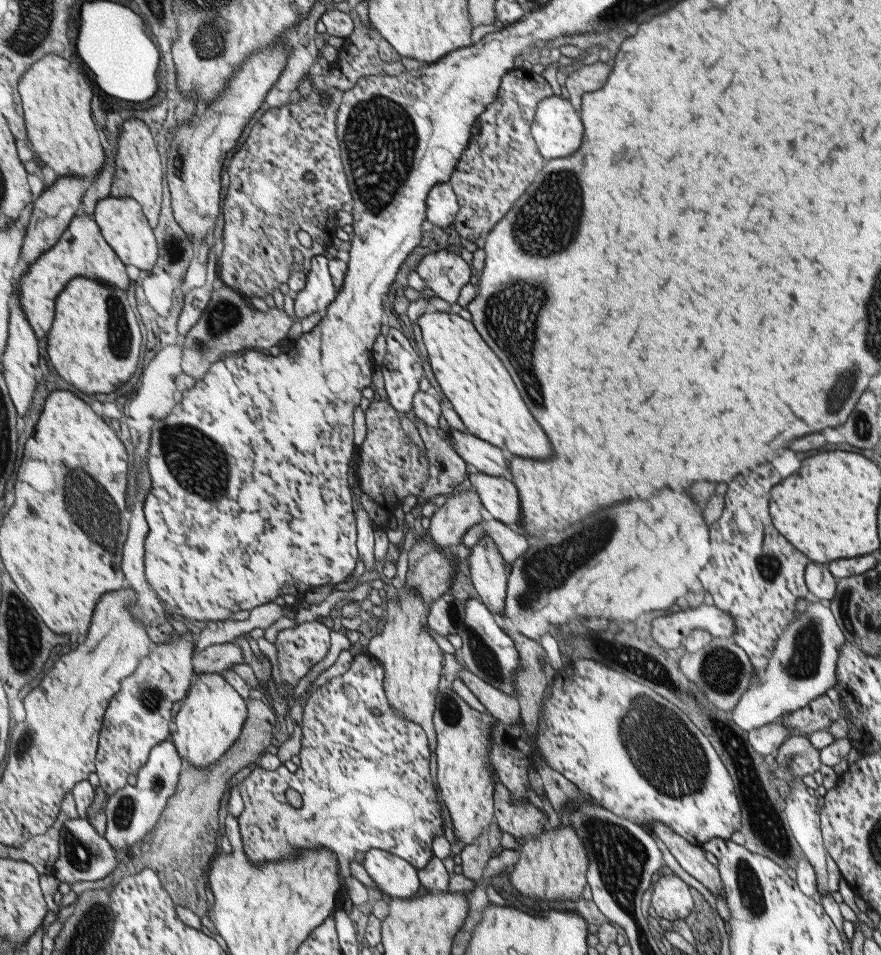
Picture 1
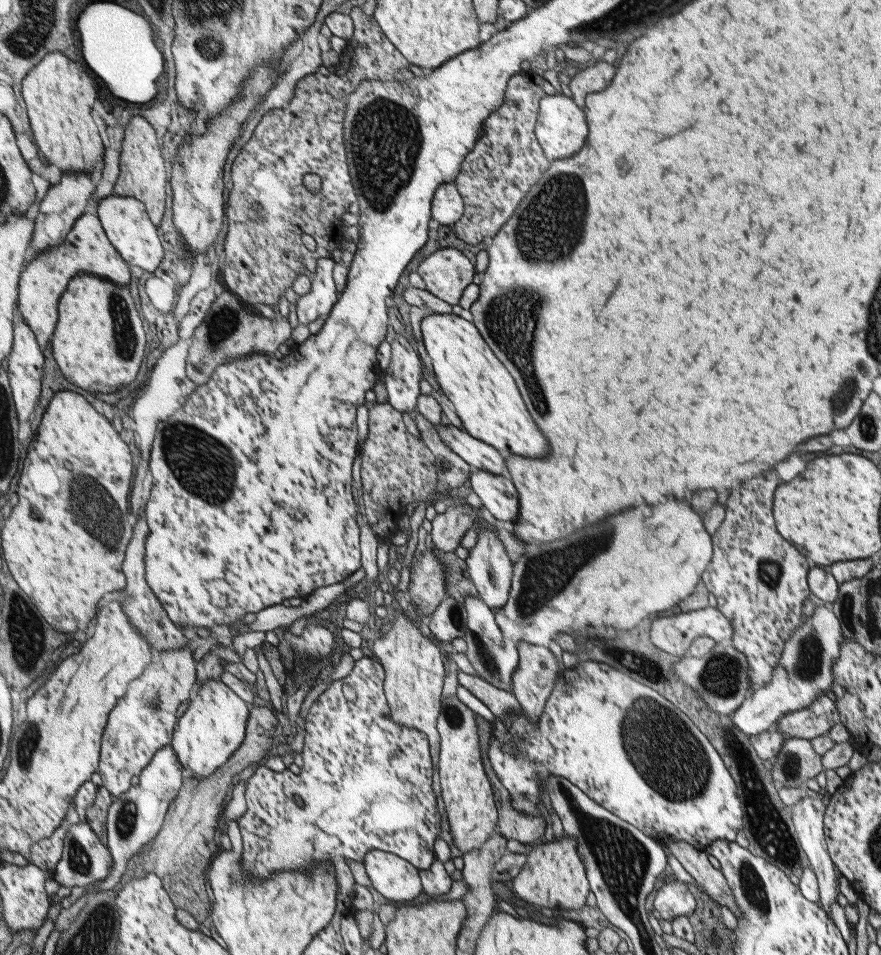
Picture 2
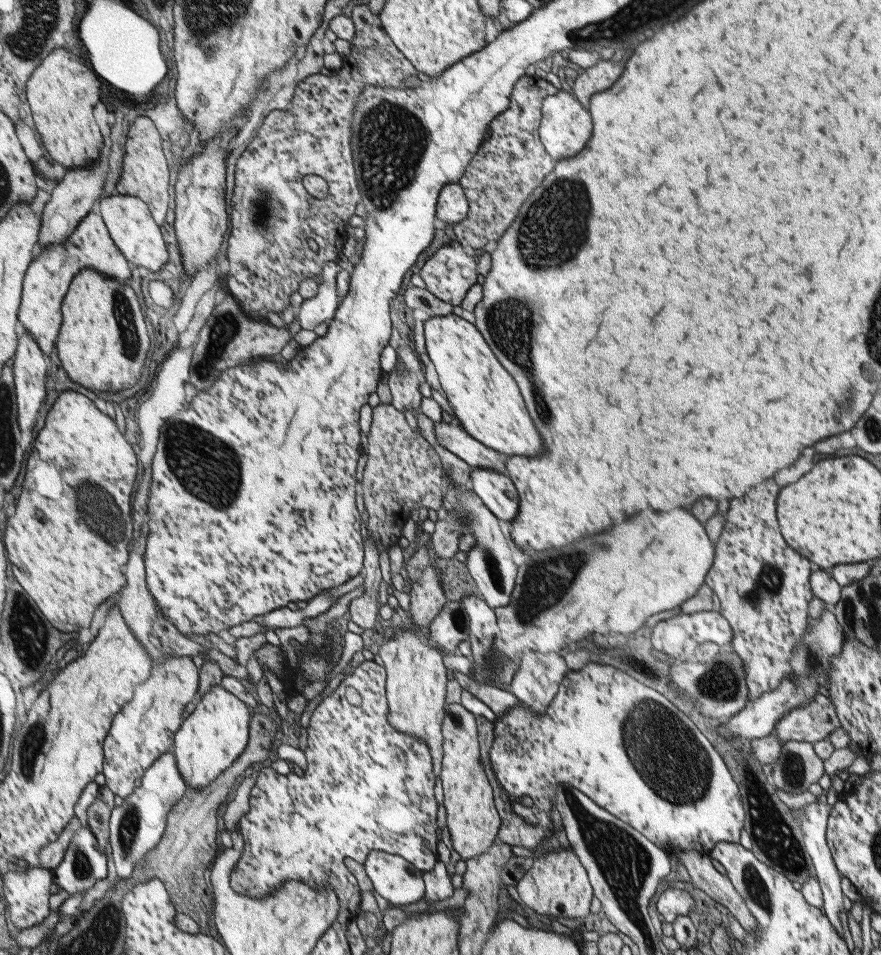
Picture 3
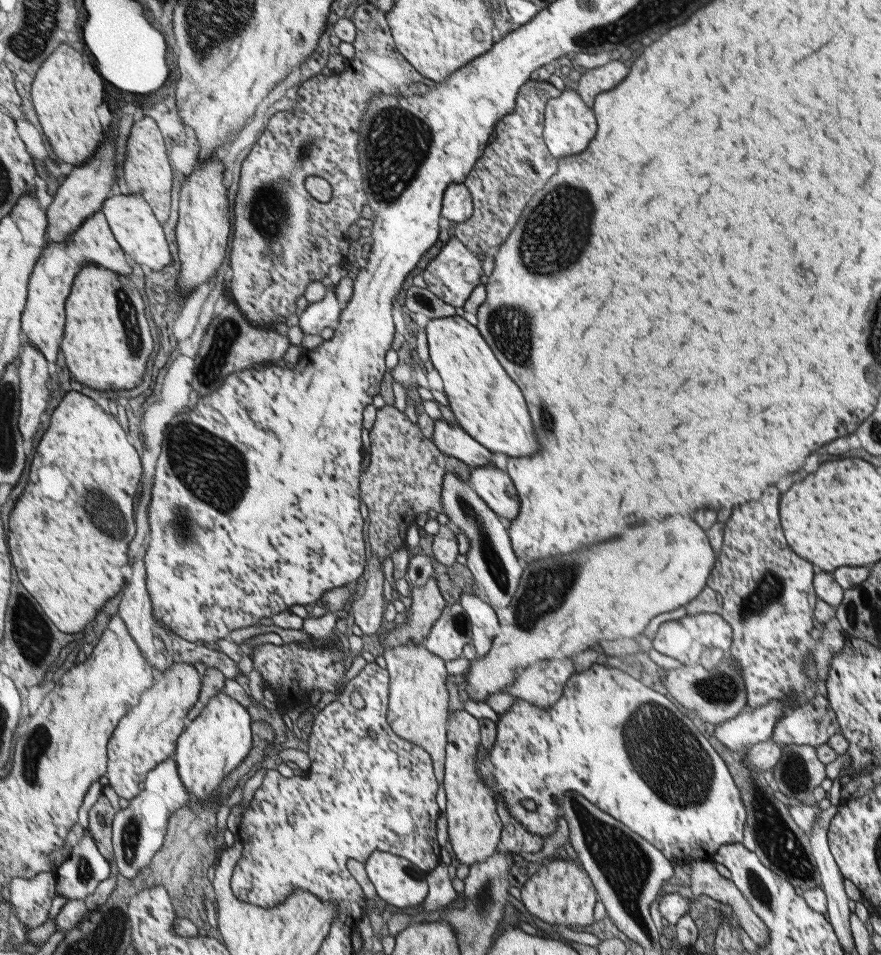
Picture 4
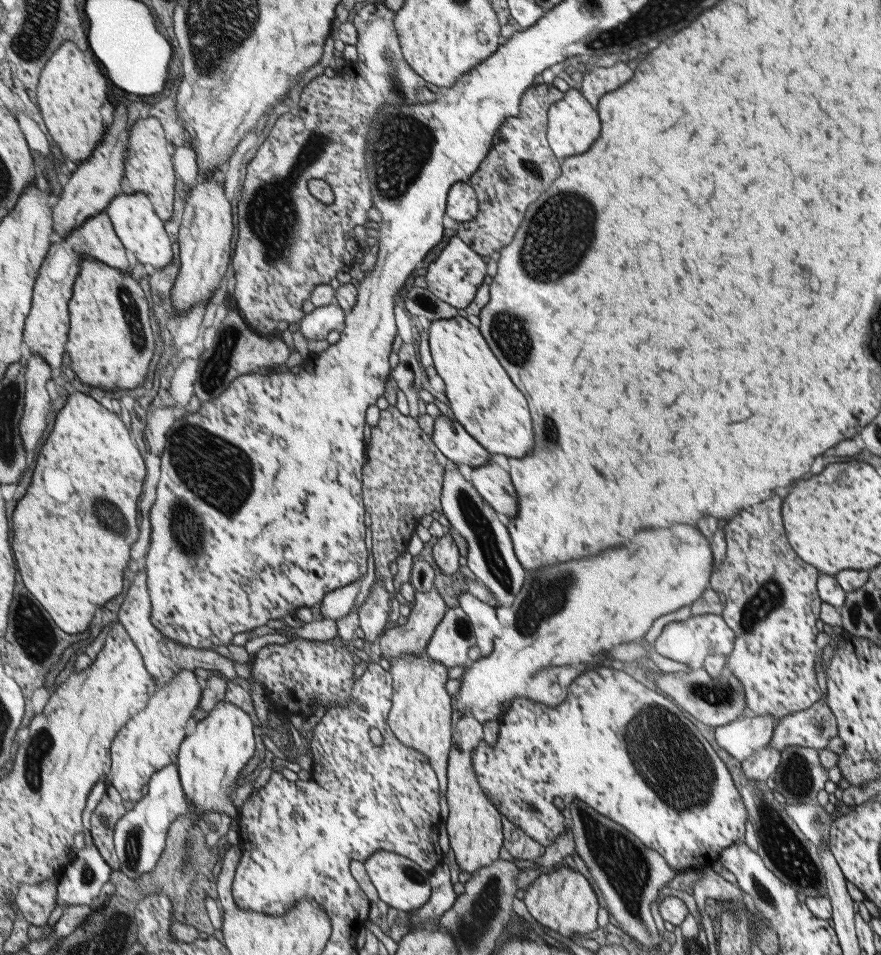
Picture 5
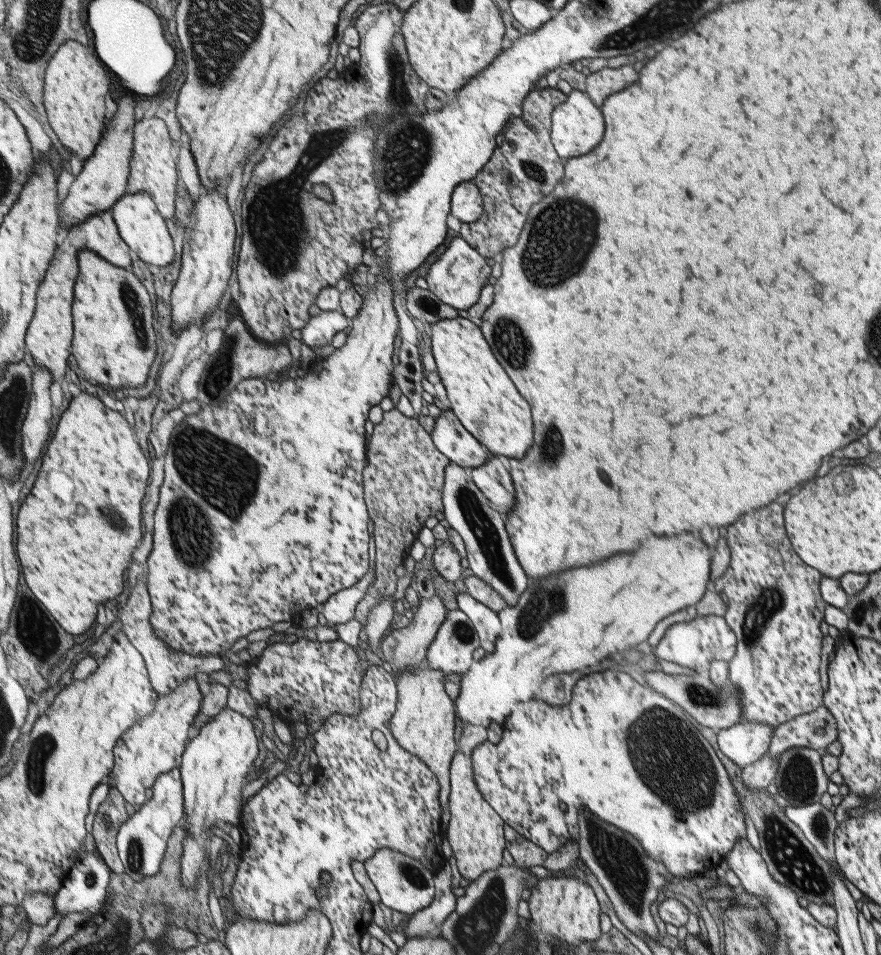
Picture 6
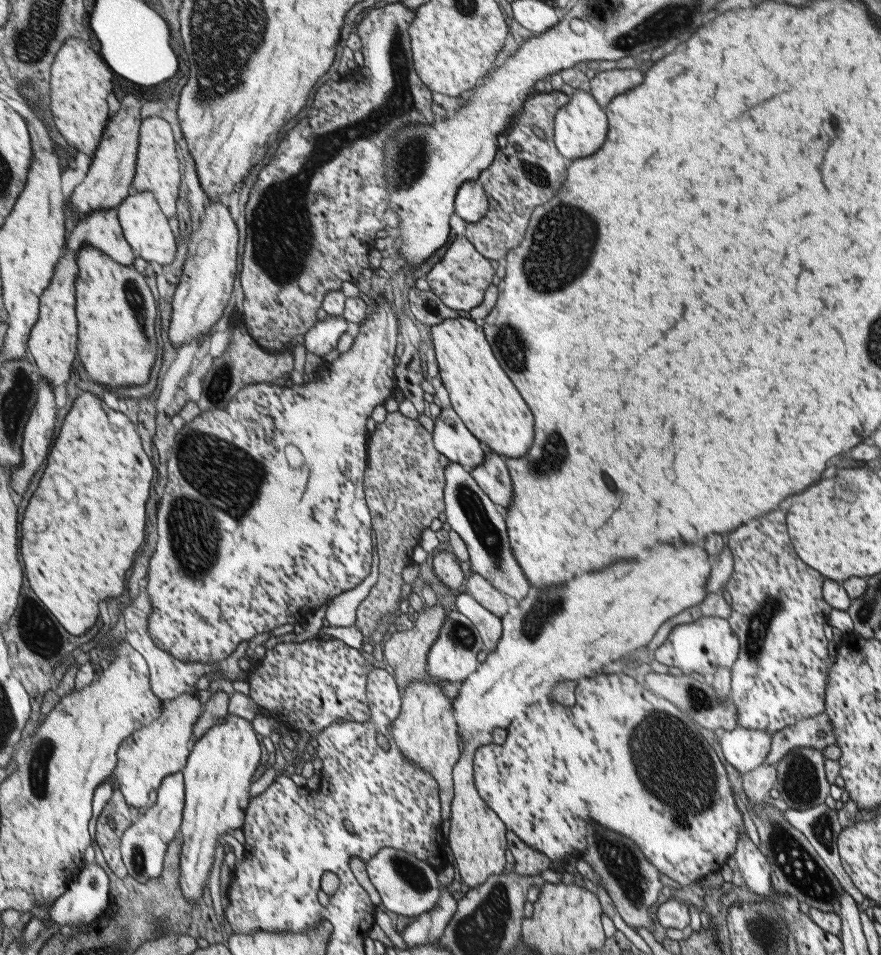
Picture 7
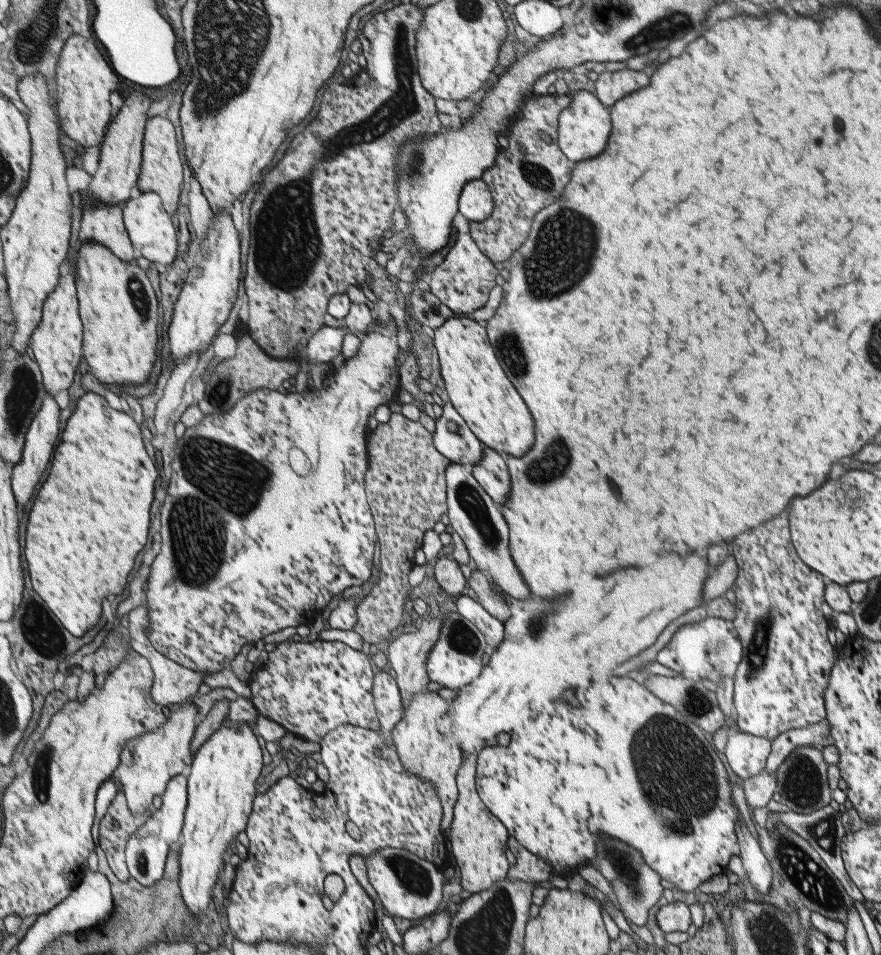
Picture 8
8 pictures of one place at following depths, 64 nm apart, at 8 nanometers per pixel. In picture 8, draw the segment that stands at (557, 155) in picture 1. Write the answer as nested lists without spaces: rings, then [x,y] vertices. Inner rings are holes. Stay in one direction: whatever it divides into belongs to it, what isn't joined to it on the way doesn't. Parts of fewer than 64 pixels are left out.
[[[575,91],[569,106],[558,115],[557,144],[569,162],[587,160],[597,156],[607,144],[611,131],[609,107],[604,106],[595,93]]]

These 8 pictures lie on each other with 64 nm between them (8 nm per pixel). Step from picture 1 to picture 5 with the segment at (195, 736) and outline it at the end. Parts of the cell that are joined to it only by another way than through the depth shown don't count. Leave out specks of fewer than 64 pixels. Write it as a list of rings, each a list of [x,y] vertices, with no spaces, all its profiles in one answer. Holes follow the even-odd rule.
[[[226,700],[217,704],[199,723],[193,724],[177,761],[185,794],[193,804],[192,817],[199,818],[199,815],[208,812],[225,814],[230,819],[240,816],[240,809],[233,802],[237,790],[235,780],[239,780],[239,774],[258,751],[256,725],[252,715]]]

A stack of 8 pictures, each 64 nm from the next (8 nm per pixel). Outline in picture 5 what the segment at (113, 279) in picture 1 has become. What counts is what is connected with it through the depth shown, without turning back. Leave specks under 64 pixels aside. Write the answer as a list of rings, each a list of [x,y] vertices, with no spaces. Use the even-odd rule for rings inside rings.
[[[103,211],[87,219],[79,228],[71,231],[66,238],[59,238],[58,243],[54,244],[54,251],[48,254],[40,276],[36,280],[36,288],[33,289],[34,303],[32,312],[28,316],[28,322],[26,322],[24,342],[34,354],[43,357],[52,368],[55,368],[53,370],[55,374],[60,373],[63,356],[68,351],[67,344],[72,326],[68,304],[72,302],[81,256],[87,254],[87,256],[92,256],[127,273],[130,272],[134,263],[134,260],[127,256],[127,249],[116,233],[109,213]]]

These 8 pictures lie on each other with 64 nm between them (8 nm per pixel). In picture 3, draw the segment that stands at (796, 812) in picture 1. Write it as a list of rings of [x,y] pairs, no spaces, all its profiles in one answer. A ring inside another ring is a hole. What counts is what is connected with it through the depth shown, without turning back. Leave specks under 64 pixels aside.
[[[819,799],[815,803],[809,803],[797,810],[800,814],[800,818],[797,818],[797,822],[800,831],[803,835],[803,844],[807,854],[810,856],[811,862],[814,866],[815,877],[818,880],[820,891],[822,892],[822,908],[825,912],[825,916],[829,917],[832,924],[835,926],[837,932],[841,932],[841,920],[839,920],[839,912],[845,911],[843,909],[843,893],[841,892],[842,875],[836,869],[834,865],[831,853],[829,852],[828,846],[826,845],[825,831],[828,814],[830,813],[829,807]]]

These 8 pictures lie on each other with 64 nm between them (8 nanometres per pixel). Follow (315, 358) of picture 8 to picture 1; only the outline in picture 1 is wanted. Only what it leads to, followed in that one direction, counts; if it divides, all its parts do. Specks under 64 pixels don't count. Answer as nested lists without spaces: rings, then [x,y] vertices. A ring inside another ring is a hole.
[[[328,255],[314,256],[307,276],[307,286],[301,292],[293,294],[295,315],[299,319],[307,318],[315,312],[324,314],[337,299],[339,291],[330,271]]]

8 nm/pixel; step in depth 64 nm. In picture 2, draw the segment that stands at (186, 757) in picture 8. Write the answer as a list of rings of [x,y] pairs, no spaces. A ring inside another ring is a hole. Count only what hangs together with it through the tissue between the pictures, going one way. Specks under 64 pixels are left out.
[[[190,648],[181,650],[159,650],[154,651],[152,662],[140,678],[134,680],[130,685],[128,694],[121,699],[110,714],[108,727],[105,729],[102,738],[102,753],[100,770],[104,783],[103,787],[108,788],[113,796],[121,796],[133,787],[133,778],[140,777],[144,768],[152,764],[153,757],[158,750],[170,746],[178,726],[179,708],[183,702],[191,700],[193,688],[197,684],[197,664],[193,660],[193,651]]]

